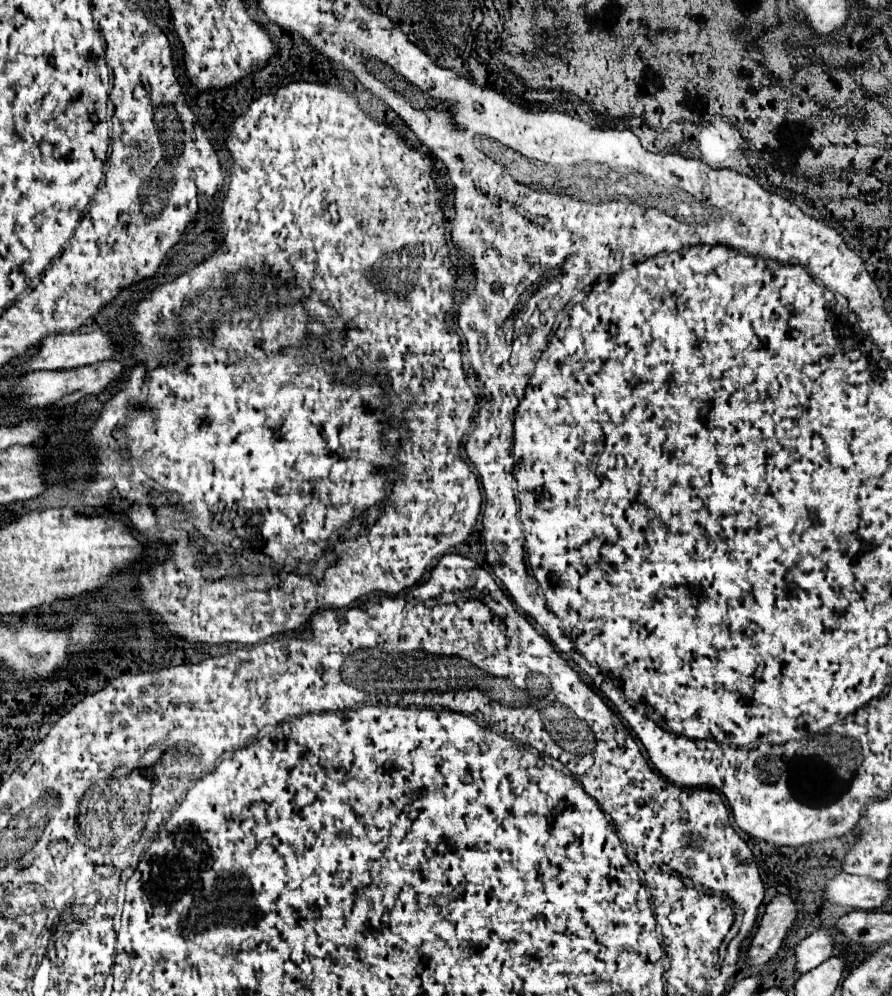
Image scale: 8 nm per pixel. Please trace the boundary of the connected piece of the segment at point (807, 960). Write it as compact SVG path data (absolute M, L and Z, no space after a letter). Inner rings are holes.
M820 928L808 938L800 940L798 946L794 948L794 954L796 954L794 974L796 976L806 974L818 964L822 964L824 960L828 960L832 956L832 948L834 948L834 940L826 928Z

